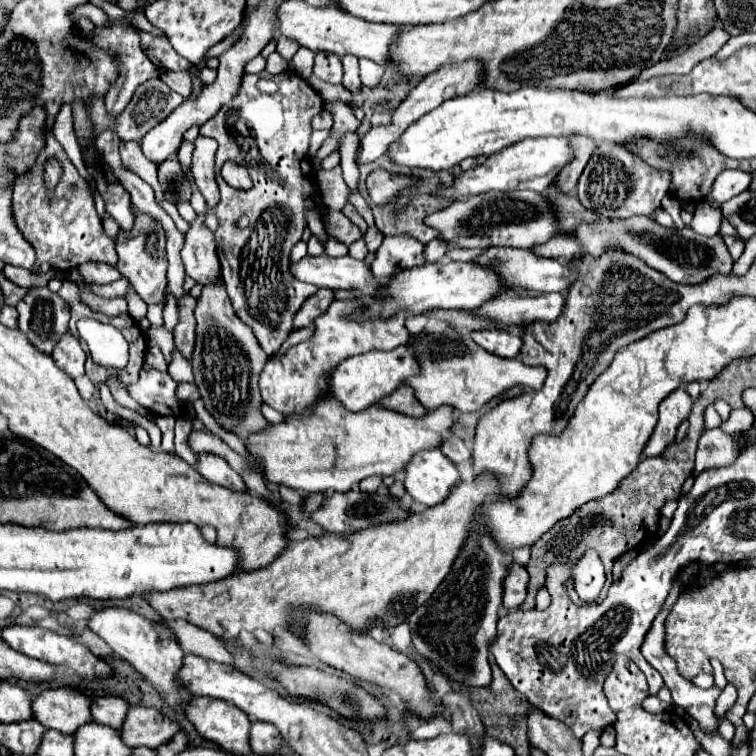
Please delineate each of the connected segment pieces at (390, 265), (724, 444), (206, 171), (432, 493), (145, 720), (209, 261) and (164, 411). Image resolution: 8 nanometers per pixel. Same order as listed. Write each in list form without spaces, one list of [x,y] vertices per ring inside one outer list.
[[[384,237],[372,265],[378,281],[390,279],[394,273],[424,263],[424,245],[414,237]]]
[[[720,429],[704,431],[696,451],[694,475],[702,473],[704,469],[728,465],[728,461],[734,461],[734,457],[738,457],[738,445],[742,445],[742,441],[750,441],[750,437],[736,439]]]
[[[198,137],[194,141],[194,157],[192,157],[192,175],[196,185],[200,187],[208,209],[212,211],[220,201],[220,191],[214,179],[214,153],[218,143],[210,137]]]
[[[440,449],[416,453],[404,467],[404,487],[412,499],[426,507],[442,503],[450,489],[460,481],[454,463],[442,455]]]
[[[130,707],[126,725],[122,727],[122,739],[130,747],[152,747],[168,743],[178,731],[180,725],[162,715],[158,709],[148,707]]]
[[[196,215],[190,229],[184,233],[180,255],[186,275],[190,275],[194,281],[210,285],[214,279],[220,279],[216,241],[214,233],[204,225],[204,215]]]
[[[146,363],[142,365],[140,379],[128,387],[130,397],[138,405],[142,405],[144,409],[148,409],[152,415],[158,415],[158,417],[182,415],[184,401],[176,397],[176,389],[178,389],[178,383],[168,373],[160,373]]]

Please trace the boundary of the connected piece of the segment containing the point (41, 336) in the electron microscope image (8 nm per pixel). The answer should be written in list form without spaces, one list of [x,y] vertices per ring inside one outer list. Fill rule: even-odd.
[[[30,287],[18,307],[18,329],[28,337],[28,341],[52,353],[54,345],[66,333],[70,319],[70,305],[48,287]]]

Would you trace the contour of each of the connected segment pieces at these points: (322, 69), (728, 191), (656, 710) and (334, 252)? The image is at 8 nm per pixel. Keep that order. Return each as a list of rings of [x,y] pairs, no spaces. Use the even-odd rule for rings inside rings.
[[[318,53],[314,61],[314,75],[326,83],[340,85],[342,83],[342,63],[332,53]]]
[[[722,171],[718,175],[718,179],[714,181],[712,193],[704,199],[708,201],[712,207],[720,207],[724,201],[740,195],[742,191],[746,191],[752,183],[752,175],[746,171]]]
[[[648,696],[642,703],[642,707],[652,714],[659,714],[670,709],[670,705],[664,701],[661,701],[656,696]]]
[[[328,239],[326,245],[324,245],[324,251],[326,251],[326,255],[330,255],[330,257],[344,257],[344,255],[348,253],[348,247],[346,247],[344,243],[336,241],[336,239]]]

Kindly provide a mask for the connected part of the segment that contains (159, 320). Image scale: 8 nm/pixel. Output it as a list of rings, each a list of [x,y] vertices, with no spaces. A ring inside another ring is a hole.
[[[164,295],[164,299],[160,303],[150,303],[148,305],[148,319],[150,319],[152,327],[160,327],[164,323],[164,317],[162,317],[164,303],[166,303],[166,295]]]

